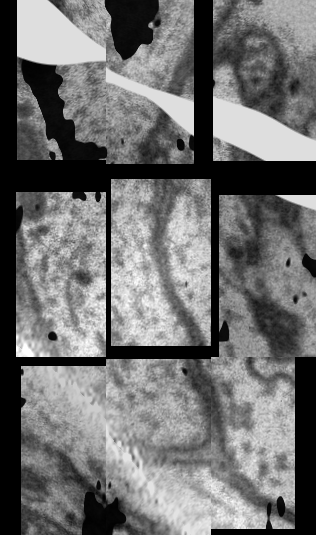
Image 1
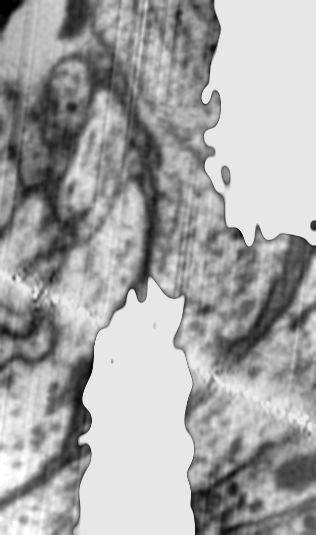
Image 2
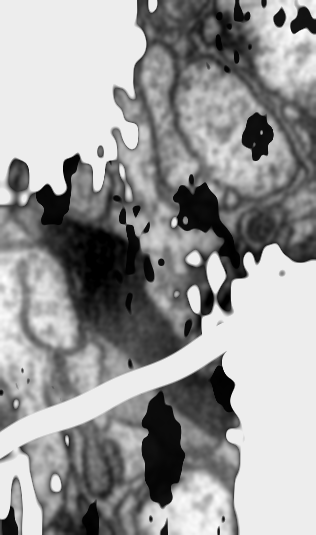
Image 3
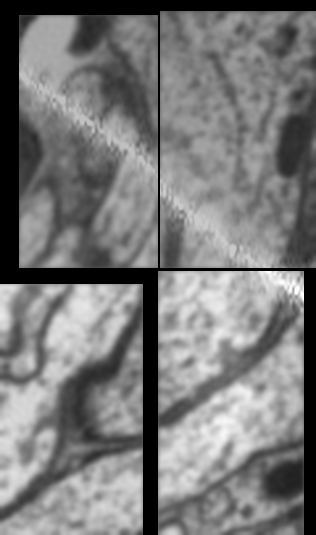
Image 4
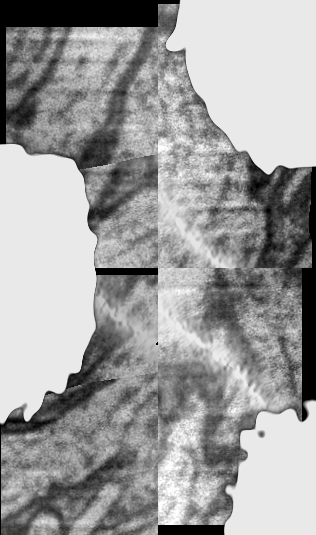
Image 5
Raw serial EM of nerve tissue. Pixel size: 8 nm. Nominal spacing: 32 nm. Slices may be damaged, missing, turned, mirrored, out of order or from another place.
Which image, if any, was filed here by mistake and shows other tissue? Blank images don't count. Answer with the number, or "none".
3

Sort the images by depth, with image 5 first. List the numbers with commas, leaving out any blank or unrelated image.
5, 1, 2, 4

